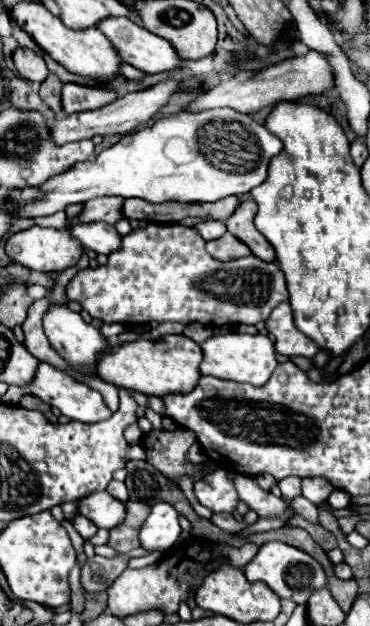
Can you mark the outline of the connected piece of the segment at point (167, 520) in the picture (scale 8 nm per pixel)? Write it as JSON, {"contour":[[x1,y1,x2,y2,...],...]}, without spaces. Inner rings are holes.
{"contour":[[165,503,151,505,149,517,139,529,141,547,147,549,149,553,171,549,181,535,181,527,177,519,179,519,179,513,171,505,165,505]]}

